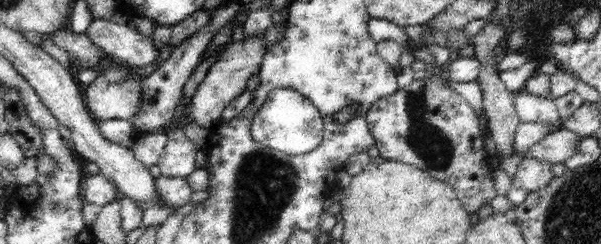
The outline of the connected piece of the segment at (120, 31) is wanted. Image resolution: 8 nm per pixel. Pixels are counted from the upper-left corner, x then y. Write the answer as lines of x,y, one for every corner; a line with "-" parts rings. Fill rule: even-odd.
96,19
84,33
90,40
101,48
111,57
119,58
120,61
125,61
131,67
149,66
159,60
161,54
160,49
138,30
131,30
128,24
117,24
114,21

